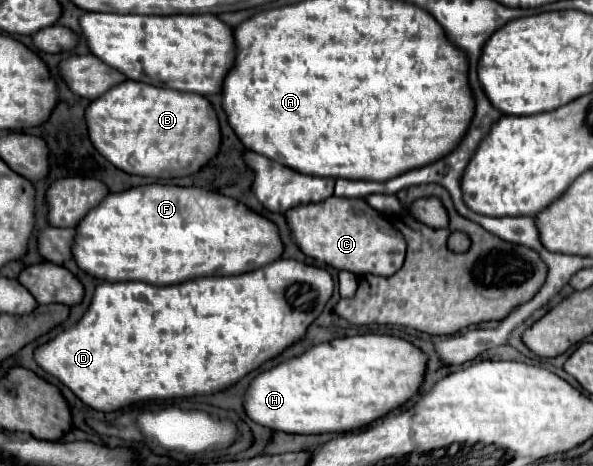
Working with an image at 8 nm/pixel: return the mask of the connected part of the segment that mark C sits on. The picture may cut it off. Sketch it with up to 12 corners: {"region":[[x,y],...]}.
{"region":[[363,199],[285,213],[295,245],[355,275],[401,269],[405,239]]}

